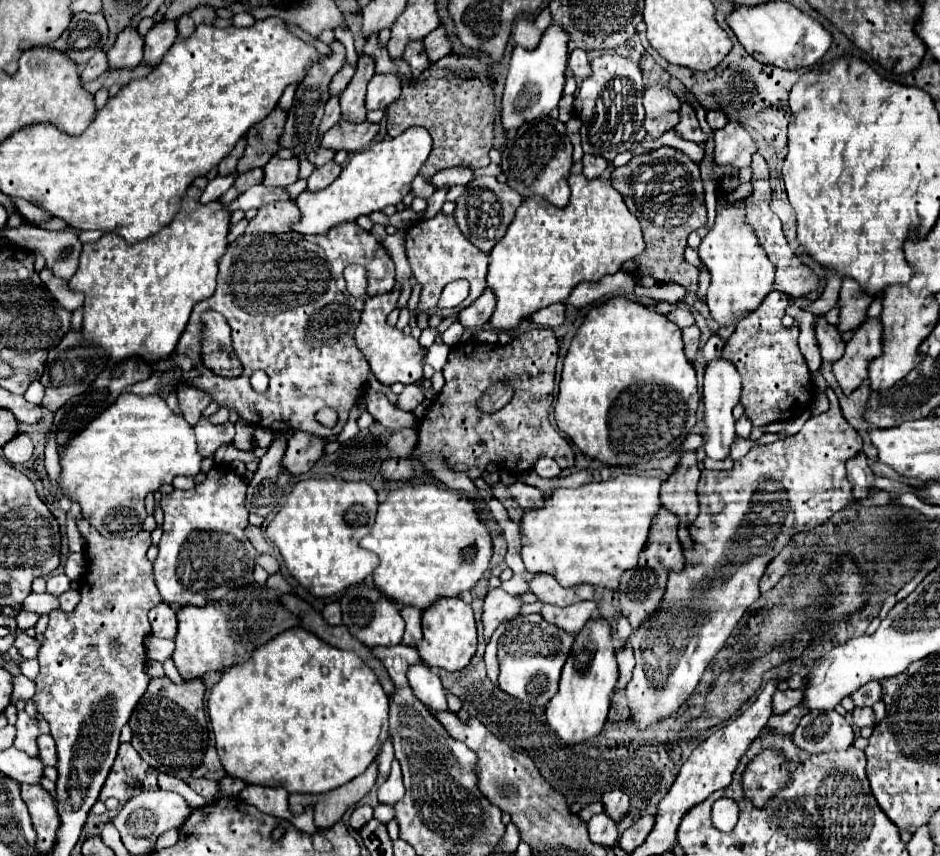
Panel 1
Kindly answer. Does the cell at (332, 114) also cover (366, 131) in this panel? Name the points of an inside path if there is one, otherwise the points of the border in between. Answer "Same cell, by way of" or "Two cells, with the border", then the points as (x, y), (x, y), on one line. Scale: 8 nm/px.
Two cells, with the border (320, 138), (328, 130), (330, 130), (330, 128), (332, 128), (334, 124), (337, 124), (342, 119)

